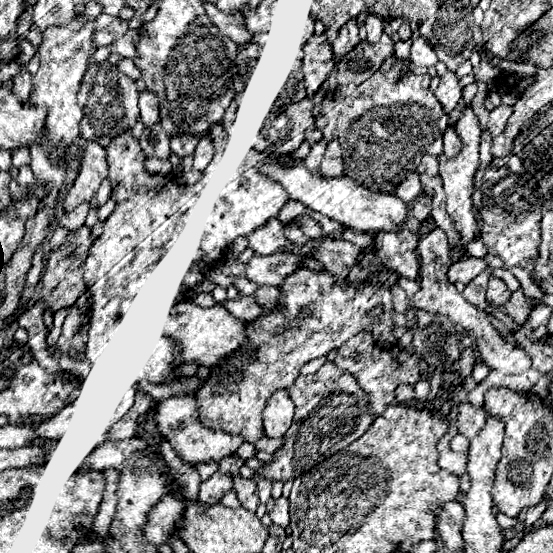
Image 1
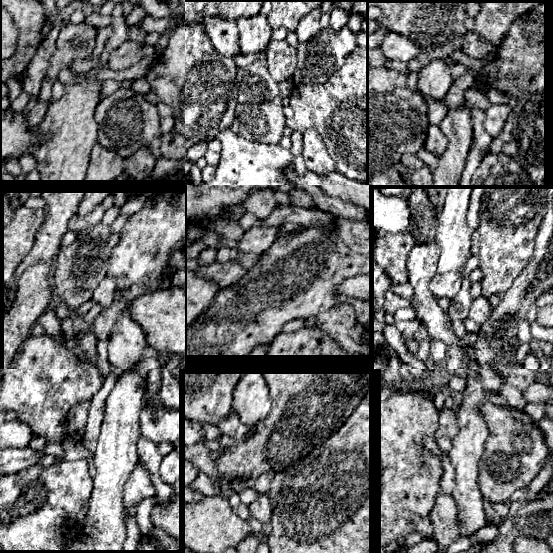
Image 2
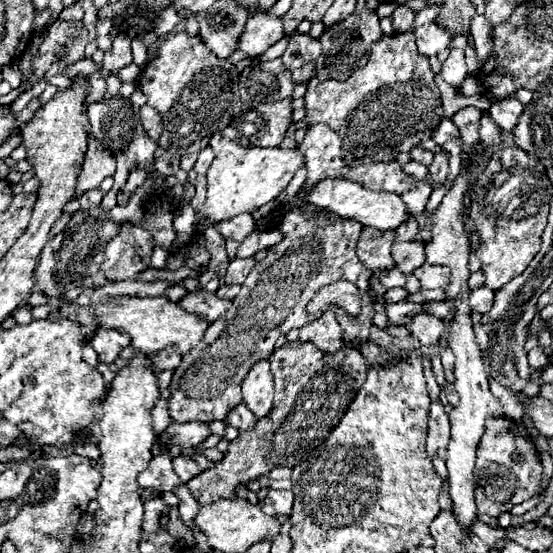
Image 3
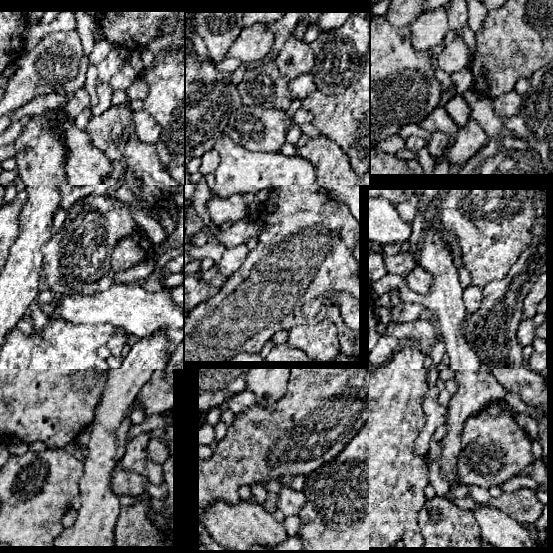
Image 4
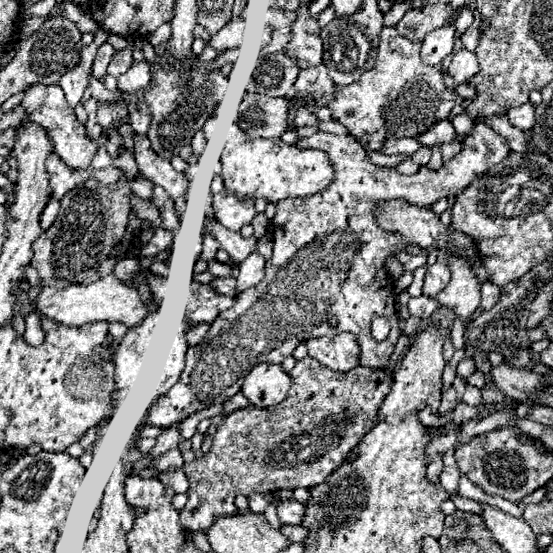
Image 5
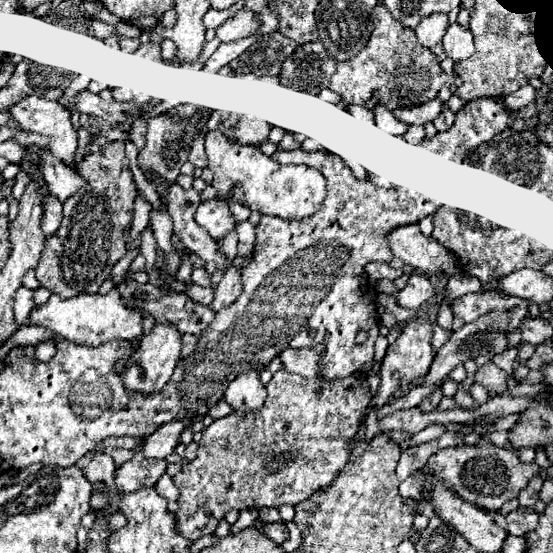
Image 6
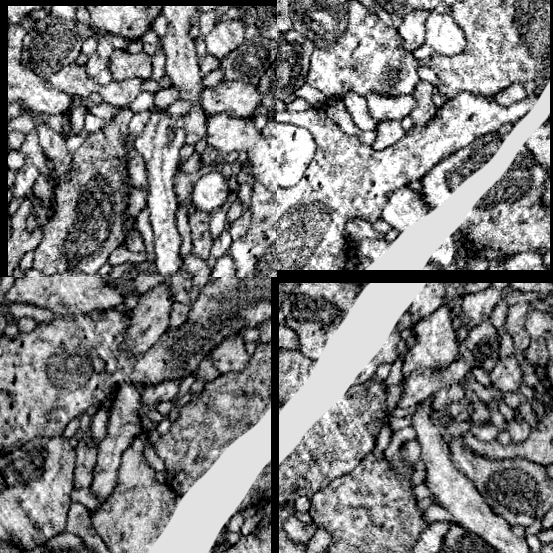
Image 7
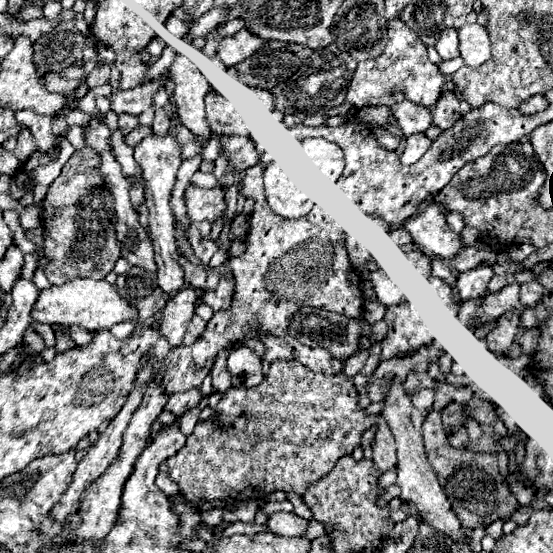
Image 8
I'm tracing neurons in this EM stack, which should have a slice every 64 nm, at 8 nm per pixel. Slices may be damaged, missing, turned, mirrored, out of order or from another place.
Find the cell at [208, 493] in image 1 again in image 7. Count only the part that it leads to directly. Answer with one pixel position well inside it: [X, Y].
[125, 426]

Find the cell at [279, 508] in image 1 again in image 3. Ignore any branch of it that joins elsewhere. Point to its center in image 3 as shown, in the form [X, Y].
[282, 501]

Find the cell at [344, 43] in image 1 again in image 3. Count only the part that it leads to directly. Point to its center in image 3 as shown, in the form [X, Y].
[342, 9]

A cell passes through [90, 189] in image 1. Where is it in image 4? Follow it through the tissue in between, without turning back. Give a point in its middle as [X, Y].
[87, 167]

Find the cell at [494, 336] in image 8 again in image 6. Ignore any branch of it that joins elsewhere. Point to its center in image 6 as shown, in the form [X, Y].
[496, 381]

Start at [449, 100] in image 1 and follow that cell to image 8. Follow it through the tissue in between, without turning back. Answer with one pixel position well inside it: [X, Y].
[473, 44]

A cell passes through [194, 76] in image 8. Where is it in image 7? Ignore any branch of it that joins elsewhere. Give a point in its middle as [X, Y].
[183, 65]

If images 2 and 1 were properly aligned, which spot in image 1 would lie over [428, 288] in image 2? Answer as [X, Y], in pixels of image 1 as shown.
[440, 279]

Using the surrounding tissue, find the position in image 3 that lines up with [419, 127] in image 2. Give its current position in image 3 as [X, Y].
[436, 121]

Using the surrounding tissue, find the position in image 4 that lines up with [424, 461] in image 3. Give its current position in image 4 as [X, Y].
[416, 451]

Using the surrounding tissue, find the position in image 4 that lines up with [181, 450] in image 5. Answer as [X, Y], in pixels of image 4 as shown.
[161, 440]

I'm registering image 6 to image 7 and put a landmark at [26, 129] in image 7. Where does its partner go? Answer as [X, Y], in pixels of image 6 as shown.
[24, 142]

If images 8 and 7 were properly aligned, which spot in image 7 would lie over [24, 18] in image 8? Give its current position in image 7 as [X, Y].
[18, 13]

